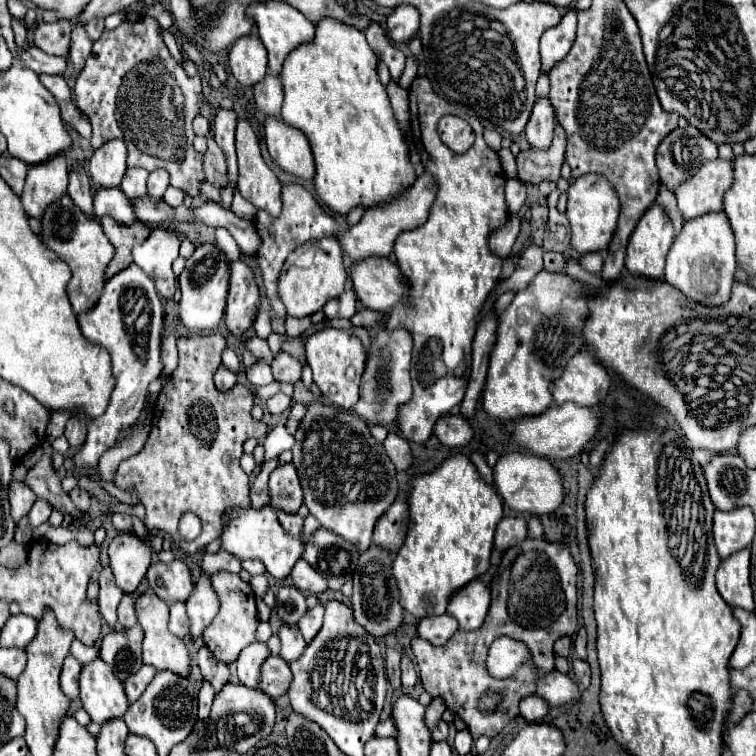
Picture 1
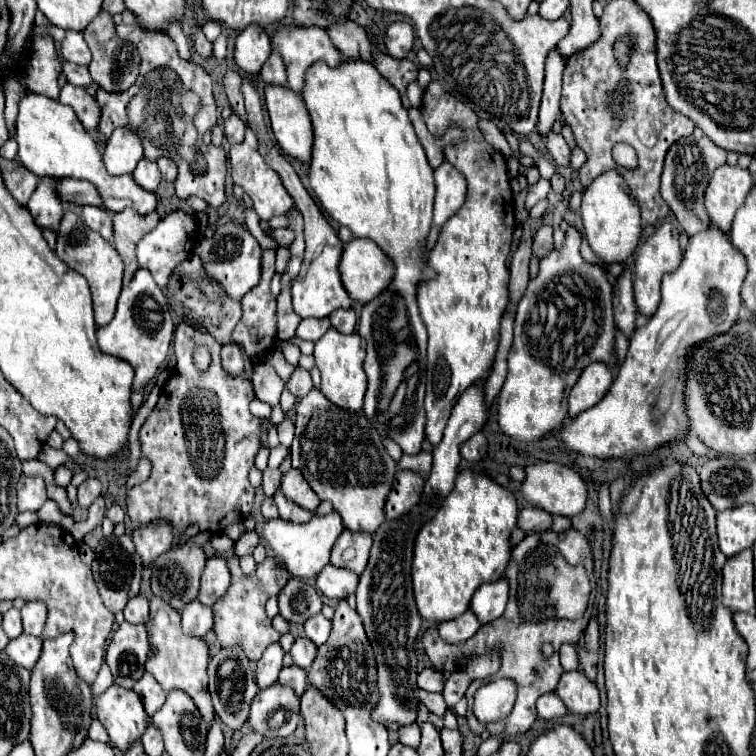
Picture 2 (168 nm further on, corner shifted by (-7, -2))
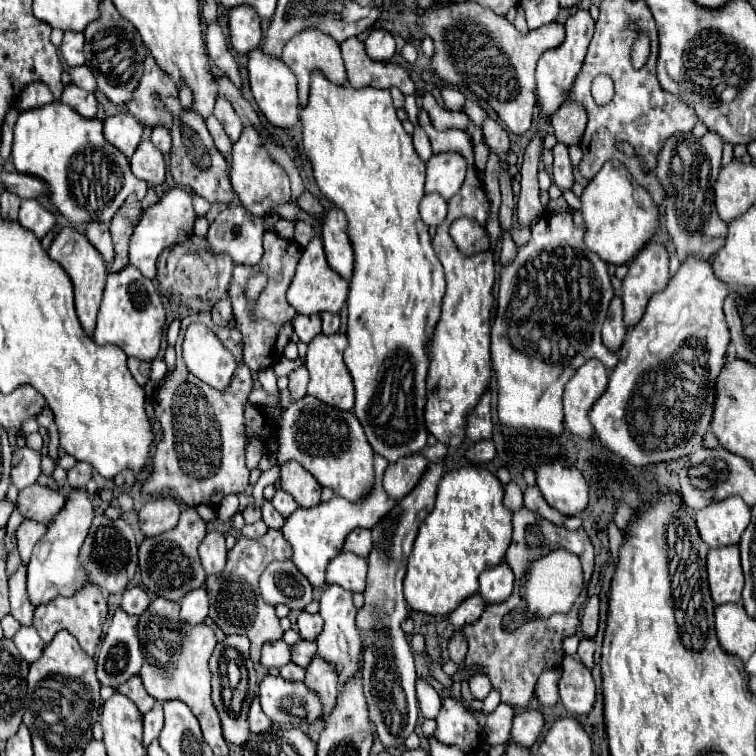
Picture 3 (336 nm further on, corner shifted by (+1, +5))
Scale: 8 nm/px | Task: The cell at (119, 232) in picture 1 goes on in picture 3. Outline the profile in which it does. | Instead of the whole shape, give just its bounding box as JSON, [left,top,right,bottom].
[110,195,142,271]

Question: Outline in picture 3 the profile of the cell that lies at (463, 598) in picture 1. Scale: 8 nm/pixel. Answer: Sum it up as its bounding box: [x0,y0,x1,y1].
[478,561,514,605]

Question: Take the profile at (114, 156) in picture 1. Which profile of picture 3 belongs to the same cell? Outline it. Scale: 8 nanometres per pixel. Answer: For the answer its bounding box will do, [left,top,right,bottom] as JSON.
[104,111,142,159]

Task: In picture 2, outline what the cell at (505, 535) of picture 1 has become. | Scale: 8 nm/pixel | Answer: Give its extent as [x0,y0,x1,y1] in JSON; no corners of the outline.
[518,506,552,532]

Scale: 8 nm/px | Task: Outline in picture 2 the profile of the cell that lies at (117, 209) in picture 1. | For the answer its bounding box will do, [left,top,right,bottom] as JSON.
[56,178,102,206]

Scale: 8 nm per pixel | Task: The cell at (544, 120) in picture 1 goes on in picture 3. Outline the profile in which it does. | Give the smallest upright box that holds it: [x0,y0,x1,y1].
[552,143,574,189]

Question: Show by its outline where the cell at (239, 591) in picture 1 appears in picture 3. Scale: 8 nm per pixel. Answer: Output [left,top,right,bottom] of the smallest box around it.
[206,529,292,663]

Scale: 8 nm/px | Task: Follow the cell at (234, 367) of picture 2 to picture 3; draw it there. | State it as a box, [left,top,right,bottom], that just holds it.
[212,297,232,325]

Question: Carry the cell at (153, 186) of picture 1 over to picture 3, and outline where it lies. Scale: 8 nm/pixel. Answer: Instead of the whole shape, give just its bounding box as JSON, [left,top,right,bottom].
[150,127,170,155]

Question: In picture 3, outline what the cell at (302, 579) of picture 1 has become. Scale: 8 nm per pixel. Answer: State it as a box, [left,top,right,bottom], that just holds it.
[326,553,366,591]

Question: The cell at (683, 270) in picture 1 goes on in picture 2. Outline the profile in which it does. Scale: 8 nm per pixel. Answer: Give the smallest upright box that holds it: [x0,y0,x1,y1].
[560,226,746,458]

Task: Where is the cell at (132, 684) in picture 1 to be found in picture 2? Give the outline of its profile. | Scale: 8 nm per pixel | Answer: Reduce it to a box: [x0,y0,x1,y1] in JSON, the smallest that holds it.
[134,672,166,716]

